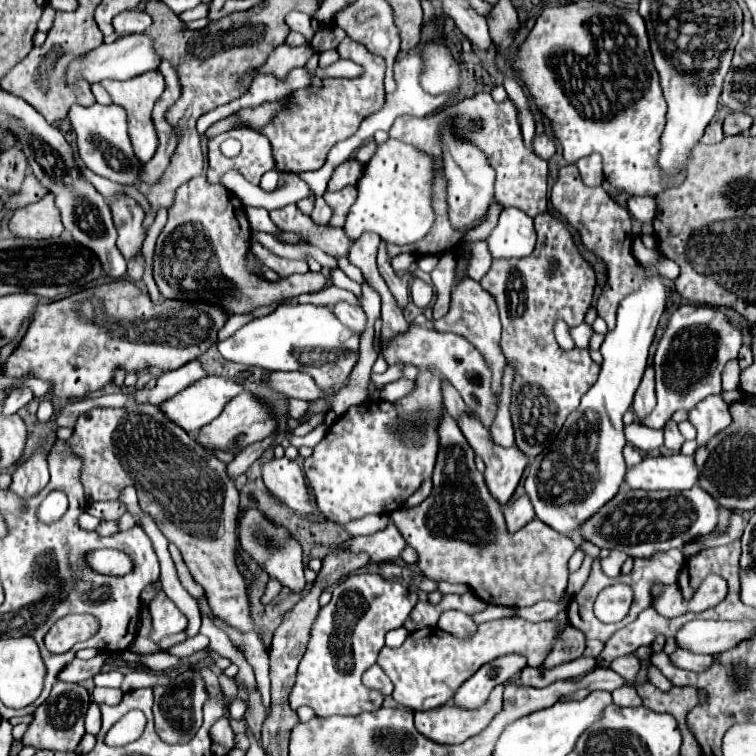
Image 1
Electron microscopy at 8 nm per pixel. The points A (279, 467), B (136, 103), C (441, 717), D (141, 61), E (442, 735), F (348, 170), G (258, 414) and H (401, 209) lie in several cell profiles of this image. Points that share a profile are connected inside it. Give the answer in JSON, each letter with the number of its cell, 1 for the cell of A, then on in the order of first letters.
{"A":1,"B":2,"C":3,"D":4,"E":3,"F":5,"G":6,"H":7}

